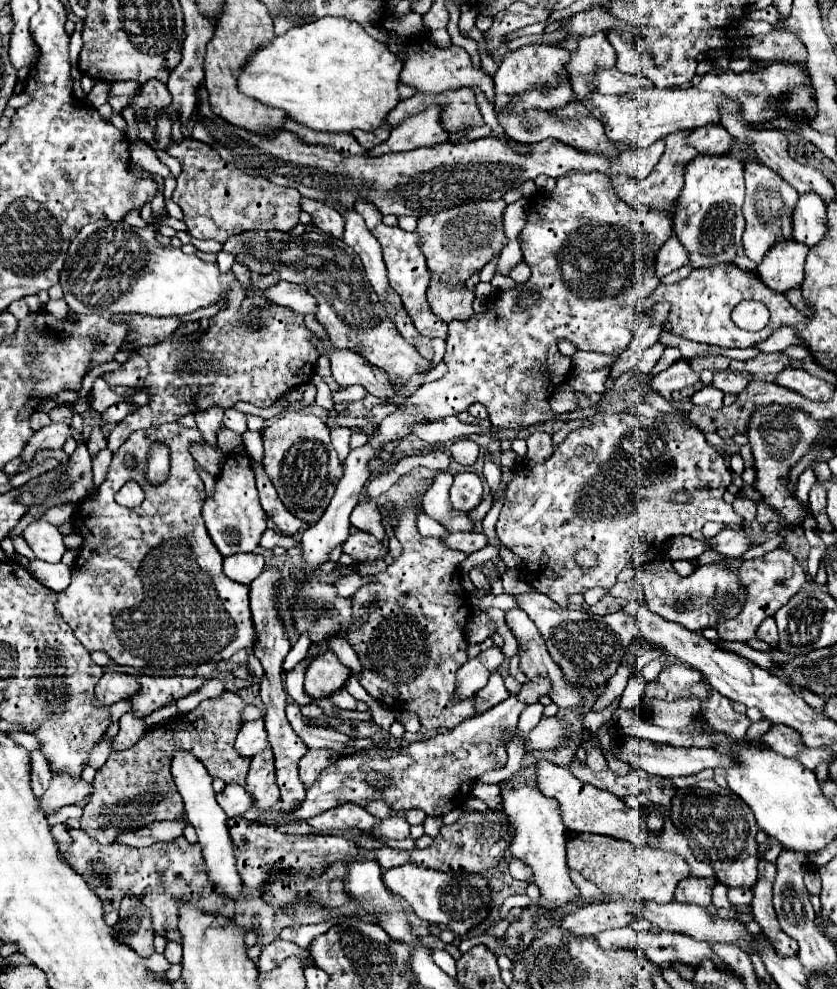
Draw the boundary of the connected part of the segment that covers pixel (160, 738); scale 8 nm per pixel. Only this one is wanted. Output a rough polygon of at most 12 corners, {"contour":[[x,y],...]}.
{"contour":[[225,691],[113,751],[81,829],[101,845],[181,819],[177,751],[245,785],[247,703]]}

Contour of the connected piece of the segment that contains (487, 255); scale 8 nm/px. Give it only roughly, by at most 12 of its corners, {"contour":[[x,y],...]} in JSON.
{"contour":[[507,203],[419,219],[429,271],[463,283],[501,251]]}

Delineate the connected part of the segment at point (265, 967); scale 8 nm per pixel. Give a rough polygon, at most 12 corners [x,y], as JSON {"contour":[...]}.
{"contour":[[277,939],[263,949],[257,967],[271,971],[281,961],[299,955],[305,967],[311,953],[295,943]]}

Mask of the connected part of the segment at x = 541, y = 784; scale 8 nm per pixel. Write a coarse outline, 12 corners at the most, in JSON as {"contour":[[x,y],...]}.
{"contour":[[539,759],[537,787],[571,833],[649,845],[645,817]]}

